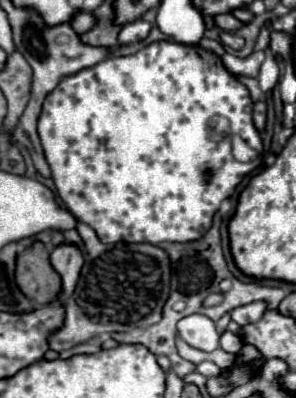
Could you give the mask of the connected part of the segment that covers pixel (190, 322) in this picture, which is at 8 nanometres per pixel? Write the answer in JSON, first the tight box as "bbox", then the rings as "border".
{"bbox":[177,314,219,352],"border":[[[189,314],[177,322],[179,336],[193,348],[211,352],[219,348],[219,332],[215,322],[205,314]]]}

